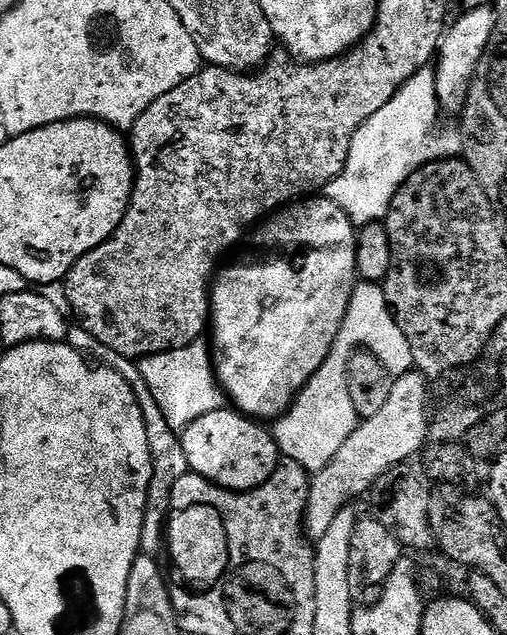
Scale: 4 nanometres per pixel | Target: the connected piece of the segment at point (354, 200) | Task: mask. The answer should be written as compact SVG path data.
M421 70L375 116L368 118L355 132L343 172L325 187L324 197L331 199L354 220L384 220L389 202L413 171L429 162L455 158L462 153L463 138L458 127L441 126L443 111L437 103L433 70Z

